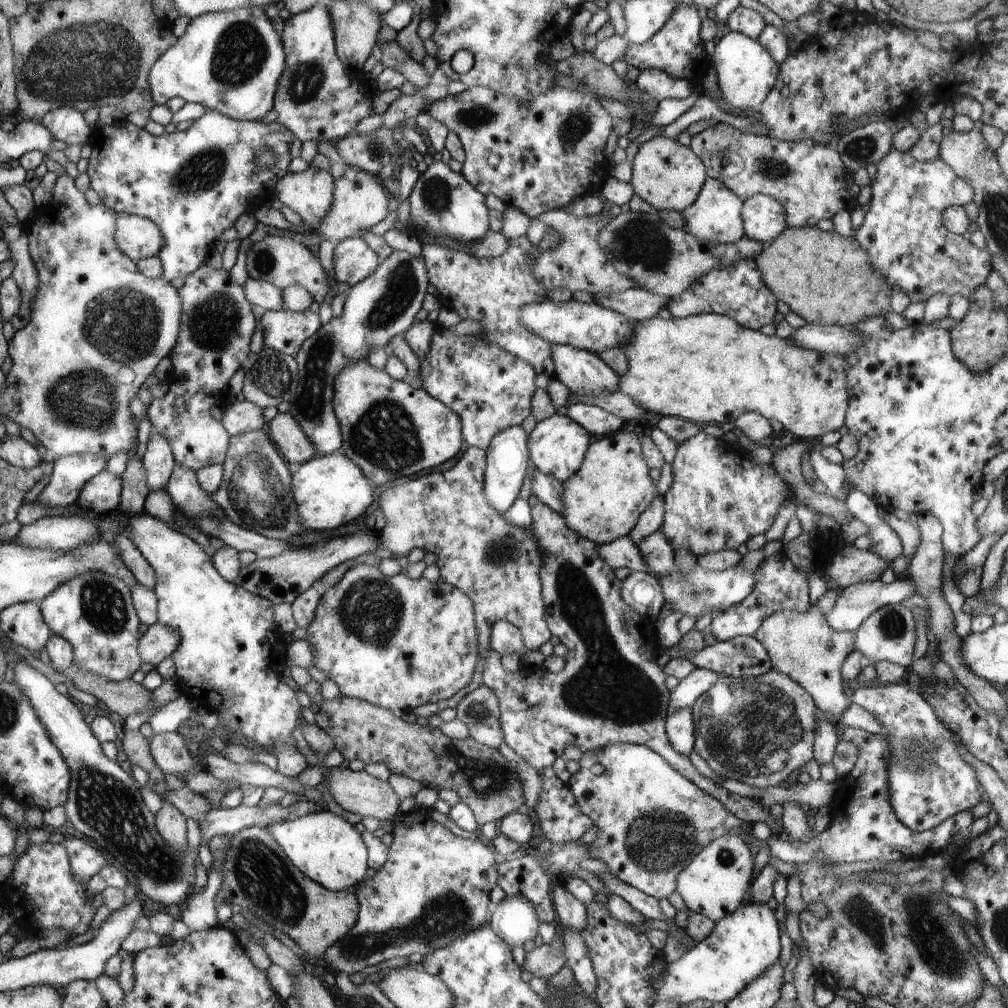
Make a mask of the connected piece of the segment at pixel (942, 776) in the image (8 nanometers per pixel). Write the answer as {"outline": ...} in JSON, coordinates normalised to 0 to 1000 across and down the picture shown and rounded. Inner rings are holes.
{"outline":[[[900,678],[852,683],[845,688],[844,696],[865,707],[875,717],[875,726],[882,730],[884,754],[882,755],[882,787],[888,809],[907,825],[920,824],[949,806],[964,803],[974,795],[969,768],[965,761],[951,749],[943,728],[931,714],[929,705],[913,687],[907,687]]]}

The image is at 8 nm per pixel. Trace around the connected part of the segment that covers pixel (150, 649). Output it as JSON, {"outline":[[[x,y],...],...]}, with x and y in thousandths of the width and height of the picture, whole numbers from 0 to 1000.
{"outline":[[[153,618],[138,635],[137,646],[143,657],[156,660],[180,640],[180,629],[163,618]]]}

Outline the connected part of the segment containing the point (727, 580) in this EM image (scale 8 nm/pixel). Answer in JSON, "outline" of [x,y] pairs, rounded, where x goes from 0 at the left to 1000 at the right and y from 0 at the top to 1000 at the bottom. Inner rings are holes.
{"outline":[[[691,560],[689,565],[676,569],[671,562],[670,566],[661,572],[653,573],[660,593],[660,598],[667,598],[668,606],[675,606],[679,610],[688,611],[690,615],[696,609],[704,606],[707,611],[712,606],[732,599],[742,591],[749,578],[749,567],[730,563],[723,563],[717,566],[700,566]]]}

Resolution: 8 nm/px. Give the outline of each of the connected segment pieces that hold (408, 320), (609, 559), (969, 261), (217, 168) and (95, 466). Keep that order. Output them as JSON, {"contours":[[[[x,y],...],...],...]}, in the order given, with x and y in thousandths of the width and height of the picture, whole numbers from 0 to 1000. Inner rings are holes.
{"contours":[[[[390,249],[390,251],[378,260],[375,266],[363,277],[349,283],[343,290],[343,298],[340,309],[336,314],[329,315],[324,321],[319,322],[292,352],[297,365],[297,378],[290,397],[287,410],[297,418],[301,428],[310,437],[314,446],[314,452],[332,449],[340,442],[339,422],[330,404],[330,392],[332,391],[332,378],[343,366],[348,356],[363,356],[365,349],[375,343],[382,343],[393,332],[400,332],[410,321],[413,310],[419,306],[419,298],[423,294],[425,275],[421,264],[421,254],[411,254],[404,249]]],[[[623,531],[593,541],[592,548],[608,566],[617,563],[623,563],[627,566],[638,566],[642,569],[646,566],[646,564],[641,563],[637,556],[634,542],[628,536],[625,536]]],[[[885,148],[883,151],[881,151],[881,153],[879,153],[879,155],[877,155],[877,157],[875,157],[875,159],[873,159],[873,161],[870,161],[870,172],[869,172],[869,177],[867,177],[867,179],[864,181],[863,187],[865,188],[864,191],[864,197],[863,197],[863,208],[861,208],[861,211],[858,212],[858,217],[855,220],[854,224],[851,226],[851,228],[849,228],[849,234],[847,235],[851,240],[852,243],[855,246],[858,246],[861,249],[861,252],[864,254],[863,258],[864,261],[868,264],[869,268],[872,268],[878,275],[880,278],[880,281],[884,284],[884,290],[885,290],[885,283],[891,283],[893,286],[895,286],[895,288],[897,288],[897,290],[900,290],[900,292],[902,293],[904,300],[910,300],[910,299],[920,299],[924,294],[927,294],[927,292],[929,291],[938,291],[940,294],[944,294],[945,292],[954,292],[954,294],[958,294],[960,296],[962,296],[962,294],[964,294],[964,289],[967,289],[968,286],[970,285],[974,285],[977,283],[978,280],[978,276],[980,276],[980,273],[982,272],[982,269],[985,267],[985,262],[984,262],[984,257],[985,254],[979,250],[978,247],[971,247],[968,244],[966,244],[962,238],[960,236],[958,236],[956,233],[949,233],[946,231],[943,231],[936,222],[935,222],[935,210],[937,210],[937,207],[942,206],[942,205],[956,205],[958,204],[958,202],[960,202],[961,200],[965,199],[965,194],[966,194],[966,189],[965,189],[965,185],[962,182],[959,182],[957,179],[954,179],[947,171],[946,169],[944,169],[944,167],[942,167],[942,165],[940,165],[940,163],[938,163],[935,158],[931,157],[929,159],[922,159],[922,160],[912,160],[909,159],[901,150],[892,150],[889,148]]],[[[204,109],[203,113],[197,116],[191,121],[191,123],[184,130],[175,130],[173,132],[163,132],[158,136],[148,132],[145,127],[136,127],[133,123],[130,123],[125,118],[118,120],[115,124],[103,124],[96,128],[95,132],[92,132],[89,144],[91,146],[91,153],[87,161],[87,175],[89,176],[89,188],[93,188],[97,194],[99,194],[100,202],[106,203],[107,206],[111,206],[117,213],[127,212],[136,213],[137,215],[150,218],[161,231],[163,240],[161,246],[155,255],[160,260],[162,268],[162,275],[165,278],[173,278],[173,276],[185,276],[187,273],[190,273],[195,267],[200,265],[202,258],[206,256],[208,252],[211,252],[212,244],[217,239],[217,234],[228,224],[233,224],[234,218],[246,210],[246,206],[258,206],[264,204],[270,196],[272,196],[272,189],[278,178],[282,177],[282,174],[286,171],[286,165],[288,158],[288,143],[292,139],[293,133],[281,123],[276,120],[270,122],[264,122],[261,120],[237,120],[232,119],[229,116],[222,115],[214,110]],[[262,148],[268,148],[274,154],[274,162],[270,167],[256,167],[252,160],[252,155]]],[[[74,450],[55,453],[50,477],[37,495],[45,501],[73,501],[81,483],[105,464],[106,455],[99,451]]]]}

